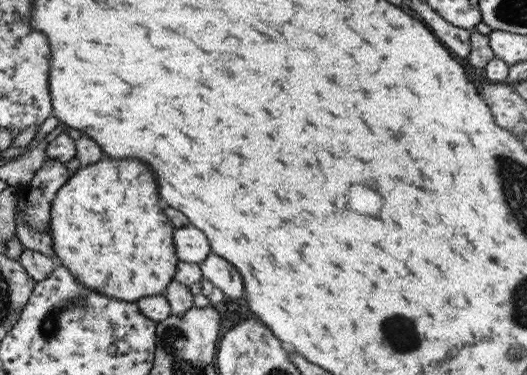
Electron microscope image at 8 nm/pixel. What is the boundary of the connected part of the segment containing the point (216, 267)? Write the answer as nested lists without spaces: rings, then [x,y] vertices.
[[[211,252],[199,266],[202,272],[202,279],[206,279],[207,282],[216,286],[216,289],[219,289],[228,299],[236,300],[244,295],[242,276],[224,258]]]

